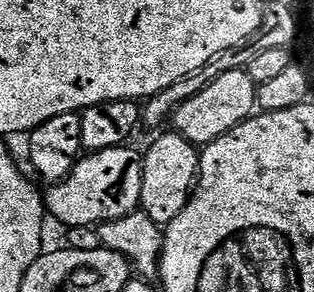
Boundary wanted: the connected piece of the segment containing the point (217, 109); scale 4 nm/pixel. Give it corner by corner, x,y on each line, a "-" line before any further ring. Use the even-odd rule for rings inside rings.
244,67
231,70
227,74
219,74
219,78
215,78
215,82
211,82
202,92
187,98
187,102
174,108
171,117
172,131
198,146
223,138
223,134
254,115
257,108
257,85
251,82

